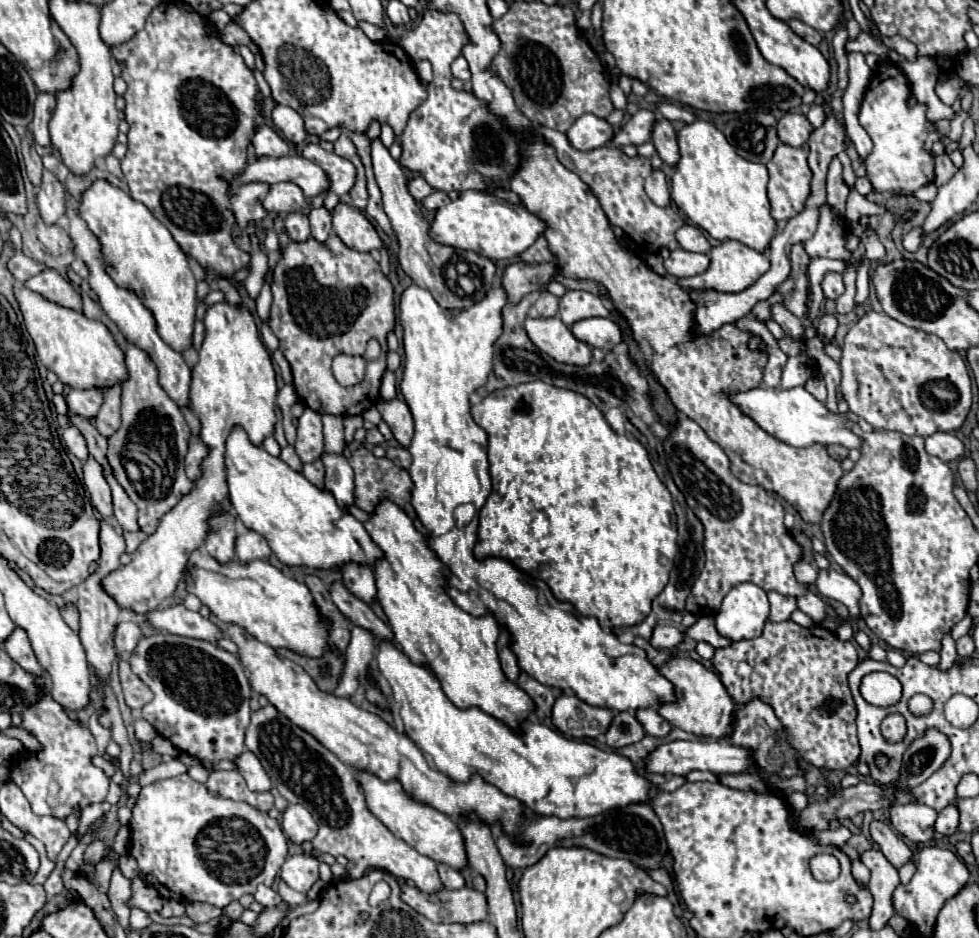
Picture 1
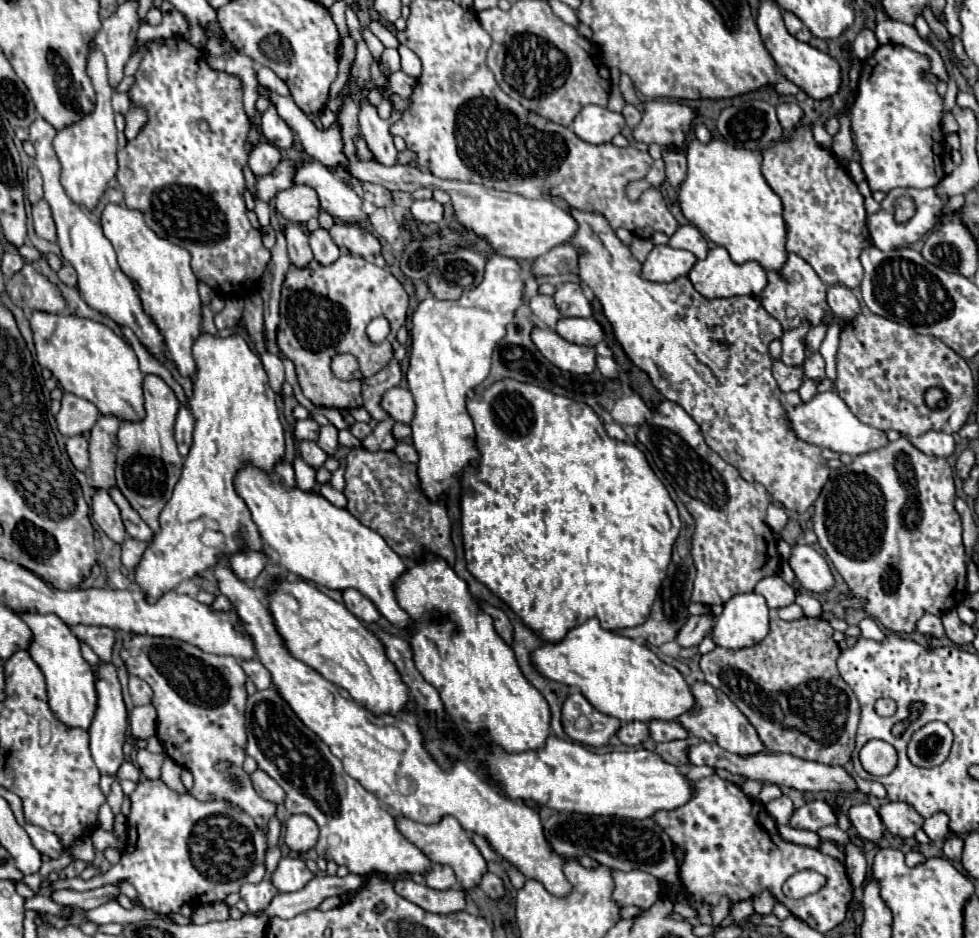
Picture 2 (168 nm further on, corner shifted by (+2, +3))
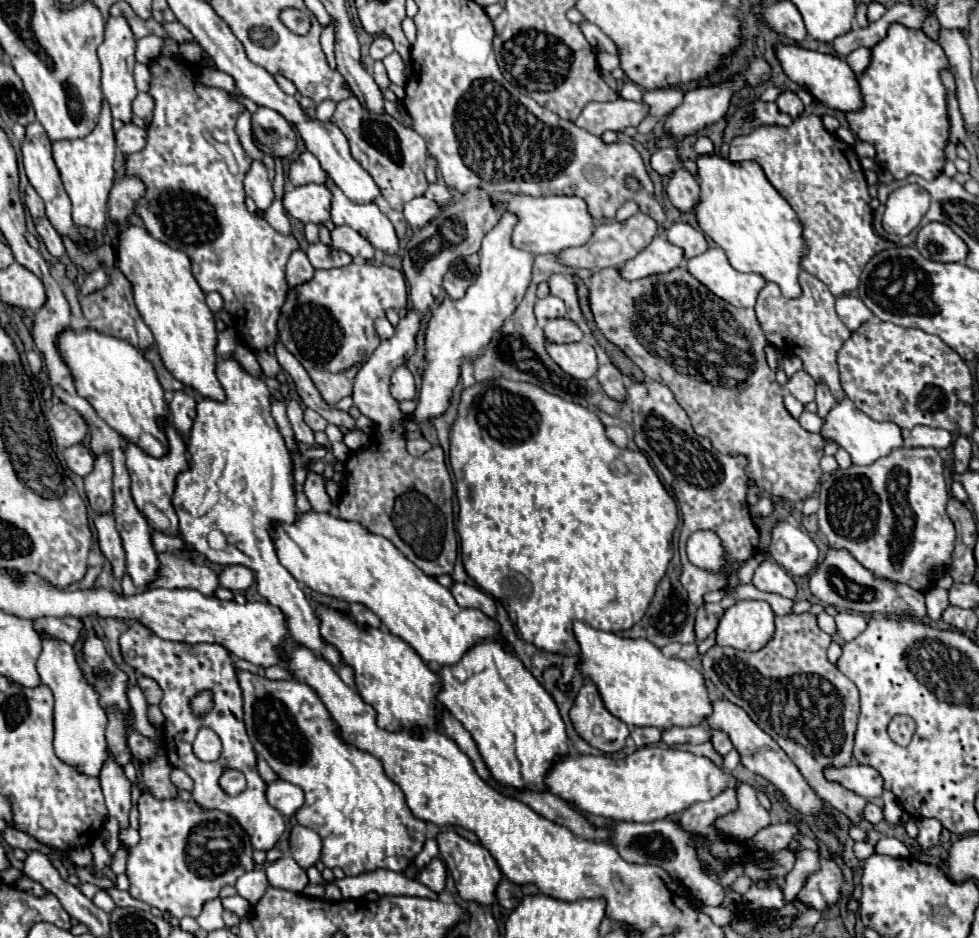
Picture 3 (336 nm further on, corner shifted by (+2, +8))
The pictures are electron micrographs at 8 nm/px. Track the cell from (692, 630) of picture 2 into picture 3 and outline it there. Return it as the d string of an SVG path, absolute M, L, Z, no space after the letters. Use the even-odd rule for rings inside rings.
M726 595L722 601L718 601L718 603L704 603L698 609L698 613L696 613L696 627L694 627L696 641L704 641L710 633L716 631L716 625L720 621L720 617L724 615L724 611L732 603L736 603L736 599L730 597L730 595Z

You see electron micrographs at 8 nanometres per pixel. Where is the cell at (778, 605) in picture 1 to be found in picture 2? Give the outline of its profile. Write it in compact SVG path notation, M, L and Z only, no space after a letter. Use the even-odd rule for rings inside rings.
M766 576L764 580L760 580L760 584L756 584L754 592L766 598L770 610L784 608L784 606L792 604L796 598L794 586L786 584L780 576Z

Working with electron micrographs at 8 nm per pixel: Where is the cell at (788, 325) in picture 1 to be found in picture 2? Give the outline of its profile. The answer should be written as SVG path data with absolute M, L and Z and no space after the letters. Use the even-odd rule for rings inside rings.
M806 350L804 372L806 372L806 378L810 378L810 380L814 380L816 384L820 384L820 382L826 378L826 374L824 374L824 358L822 358L818 352L812 354L812 352Z

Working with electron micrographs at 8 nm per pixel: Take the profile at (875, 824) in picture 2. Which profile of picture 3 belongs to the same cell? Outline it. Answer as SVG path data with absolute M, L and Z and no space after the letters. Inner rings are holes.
M790 613L776 617L774 637L760 651L750 653L714 645L702 655L702 669L728 701L742 707L784 749L816 795L858 825L864 821L866 799L838 783L828 783L822 775L822 769L828 765L842 767L852 761L860 713L856 685L826 657L830 641L832 637L818 627L814 613Z

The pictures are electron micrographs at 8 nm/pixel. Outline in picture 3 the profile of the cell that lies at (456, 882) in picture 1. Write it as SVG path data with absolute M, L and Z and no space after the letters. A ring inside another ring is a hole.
M436 857L432 859L430 865L426 865L422 871L420 871L420 881L430 887L432 891L436 893L442 893L444 891L444 885L446 885L446 867L444 863Z

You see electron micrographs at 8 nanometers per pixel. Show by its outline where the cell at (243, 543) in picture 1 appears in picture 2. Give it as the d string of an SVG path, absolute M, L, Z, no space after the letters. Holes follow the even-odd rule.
M242 550L230 558L230 564L232 564L232 572L236 572L240 580L252 582L262 572L266 564L266 554L254 550Z

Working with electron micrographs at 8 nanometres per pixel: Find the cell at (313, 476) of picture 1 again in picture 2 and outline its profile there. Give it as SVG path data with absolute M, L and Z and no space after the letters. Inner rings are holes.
M300 442L298 444L298 452L300 456L312 466L312 468L320 468L324 464L324 460L328 458L328 454L316 444L316 442Z

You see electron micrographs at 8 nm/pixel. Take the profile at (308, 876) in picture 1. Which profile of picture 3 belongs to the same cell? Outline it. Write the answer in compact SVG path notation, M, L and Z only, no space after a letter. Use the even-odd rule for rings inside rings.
M284 855L278 861L268 863L264 871L268 875L270 885L278 887L278 889L300 893L308 885L306 871L290 855Z

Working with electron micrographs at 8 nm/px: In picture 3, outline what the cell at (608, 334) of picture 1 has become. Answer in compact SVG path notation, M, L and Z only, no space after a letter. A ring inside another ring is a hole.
M566 317L550 319L544 327L544 335L548 341L554 341L554 343L574 343L574 341L582 341L584 337L582 329Z

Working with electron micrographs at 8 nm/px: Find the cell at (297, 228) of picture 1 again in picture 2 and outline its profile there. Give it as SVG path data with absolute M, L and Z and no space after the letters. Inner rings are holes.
M286 224L286 240L288 240L288 258L296 268L306 268L312 262L312 250L308 246L308 236L300 230L298 224Z

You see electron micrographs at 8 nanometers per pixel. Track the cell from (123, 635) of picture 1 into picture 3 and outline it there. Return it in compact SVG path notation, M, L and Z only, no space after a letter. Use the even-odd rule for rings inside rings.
M44 617L44 619L36 619L34 621L34 629L38 633L48 633L48 635L56 635L56 639L64 639L66 643L76 643L82 639L84 633L84 625L78 617Z

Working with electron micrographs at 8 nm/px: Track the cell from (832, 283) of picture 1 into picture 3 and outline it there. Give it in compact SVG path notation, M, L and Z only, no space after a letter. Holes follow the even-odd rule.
M856 295L836 297L836 313L850 331L856 331L864 321L872 317L872 311Z

